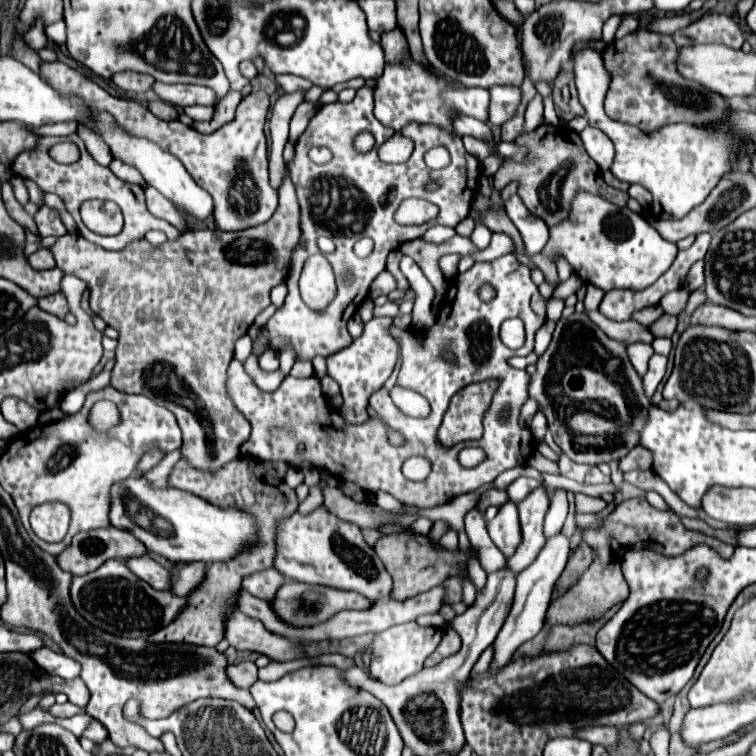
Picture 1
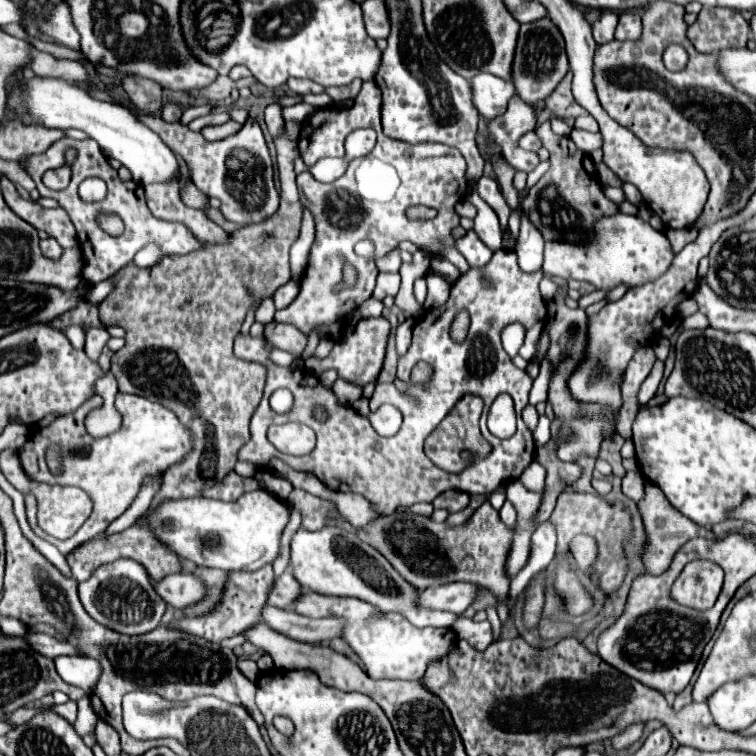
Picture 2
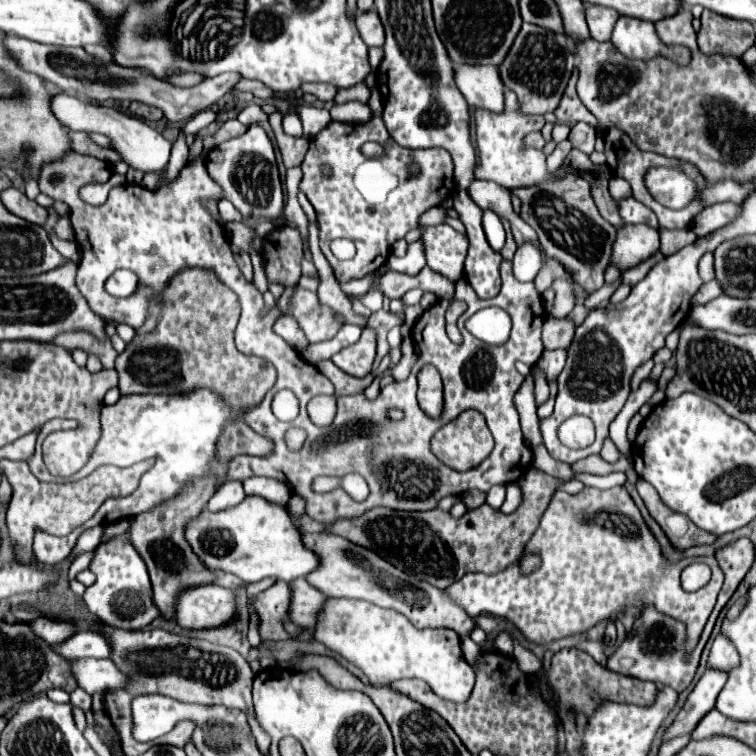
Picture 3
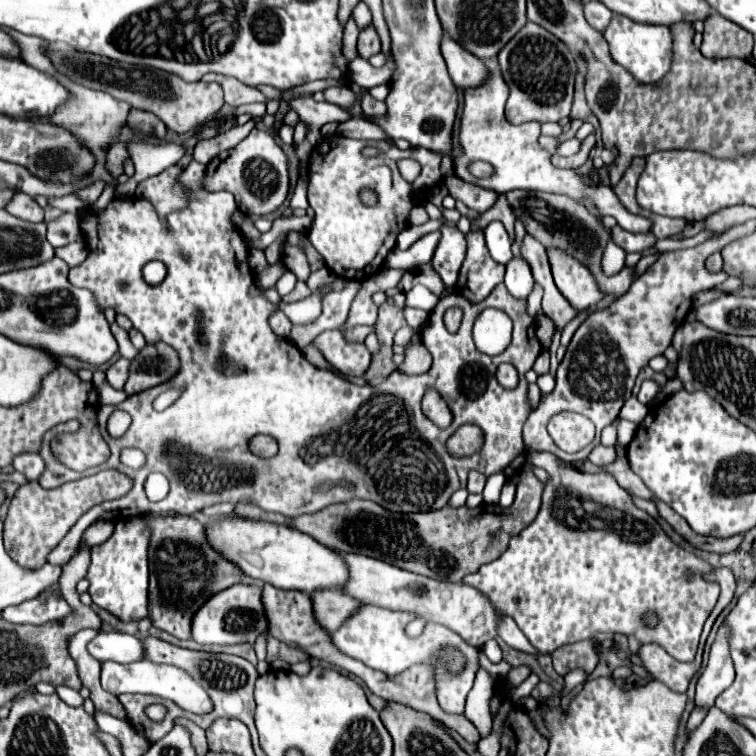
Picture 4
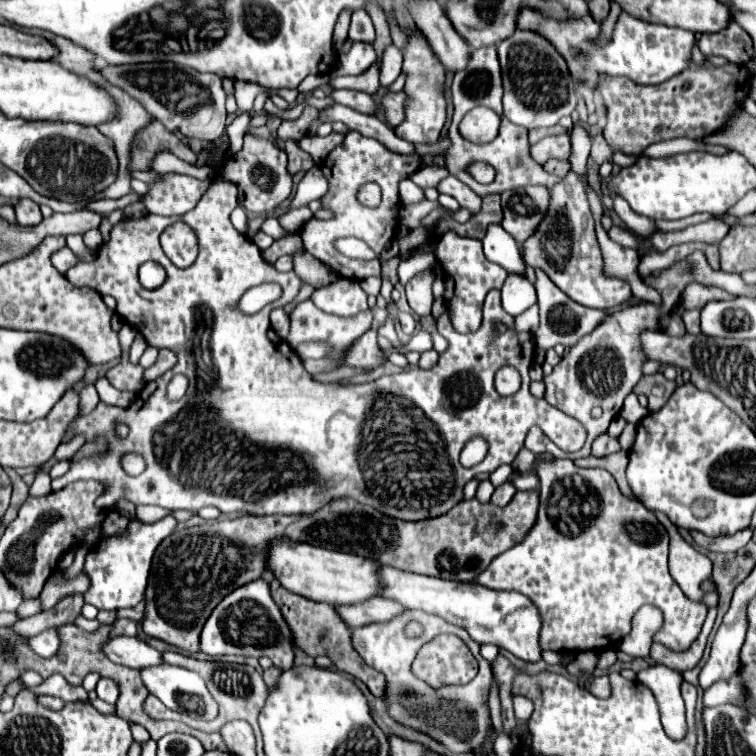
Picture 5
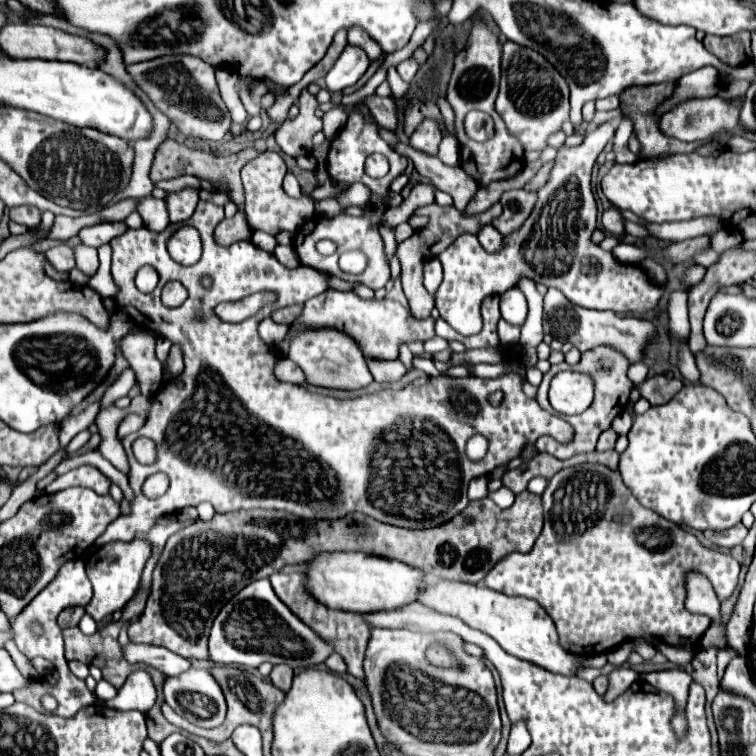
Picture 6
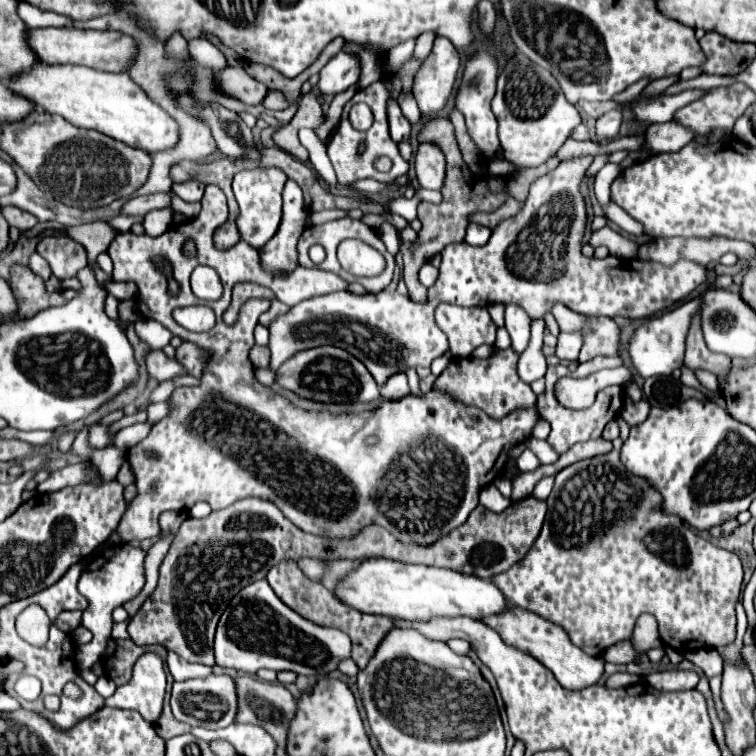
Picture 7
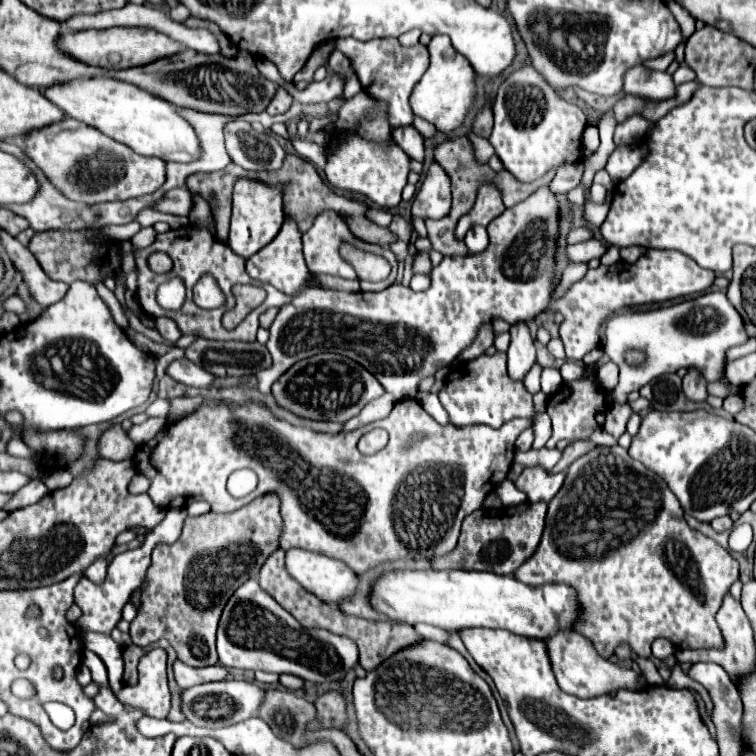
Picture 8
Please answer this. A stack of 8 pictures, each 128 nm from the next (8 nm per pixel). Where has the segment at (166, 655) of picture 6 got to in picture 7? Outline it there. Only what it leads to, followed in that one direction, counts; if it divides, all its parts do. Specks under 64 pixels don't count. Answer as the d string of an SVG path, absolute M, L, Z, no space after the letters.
M168 652L166 666L172 672L174 680L190 680L190 678L202 678L202 676L212 674L210 666L204 666L204 664L198 664L198 662L186 662L184 658L180 658L174 652Z

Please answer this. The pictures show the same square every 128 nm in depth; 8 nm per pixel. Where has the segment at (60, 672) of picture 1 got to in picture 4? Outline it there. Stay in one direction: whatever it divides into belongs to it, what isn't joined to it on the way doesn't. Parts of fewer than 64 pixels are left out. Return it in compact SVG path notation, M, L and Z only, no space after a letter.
M146 660L132 662L132 664L102 662L100 682L102 682L102 688L106 692L114 694L114 696L124 694L124 692L156 694L160 698L168 698L168 700L176 702L180 708L184 708L188 712L204 714L204 712L212 710L212 700L204 692L204 688L200 688L200 684L196 684L196 680L192 680L186 672L180 672L180 668L172 668L172 666L164 666L164 664L152 664L152 662L146 662Z

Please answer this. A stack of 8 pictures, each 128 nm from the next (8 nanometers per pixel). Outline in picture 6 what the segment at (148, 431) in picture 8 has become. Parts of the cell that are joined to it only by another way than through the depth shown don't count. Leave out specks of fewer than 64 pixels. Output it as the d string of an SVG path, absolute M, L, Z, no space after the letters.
M128 414L122 422L120 422L120 428L118 428L118 436L120 438L124 438L126 434L130 434L130 432L136 432L140 426L144 424L144 418L142 416L138 416L138 414Z

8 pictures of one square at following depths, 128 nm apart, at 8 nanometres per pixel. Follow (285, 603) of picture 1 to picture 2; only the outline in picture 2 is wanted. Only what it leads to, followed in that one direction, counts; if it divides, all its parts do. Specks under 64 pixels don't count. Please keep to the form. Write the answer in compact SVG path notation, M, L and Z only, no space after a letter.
M304 592L302 596L298 596L298 600L294 602L294 612L298 612L300 616L308 616L308 618L326 618L326 616L342 616L346 620L346 628L342 638L354 648L354 652L362 658L362 662L366 664L366 672L372 678L398 678L398 680L418 680L424 676L424 670L428 666L430 660L440 658L444 654L448 654L456 642L456 634L452 632L452 628L416 628L412 626L408 620L394 624L394 622L368 622L368 618L374 614L372 604L358 600L358 598L338 598L338 596L324 596L324 594L316 594L316 592Z

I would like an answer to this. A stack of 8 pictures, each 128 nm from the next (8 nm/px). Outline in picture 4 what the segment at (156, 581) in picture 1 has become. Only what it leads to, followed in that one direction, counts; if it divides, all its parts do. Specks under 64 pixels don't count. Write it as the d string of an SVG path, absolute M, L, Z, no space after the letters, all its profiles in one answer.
M234 584L208 598L192 616L192 640L200 644L254 644L260 632L268 632L268 620L262 608L262 590L258 586Z

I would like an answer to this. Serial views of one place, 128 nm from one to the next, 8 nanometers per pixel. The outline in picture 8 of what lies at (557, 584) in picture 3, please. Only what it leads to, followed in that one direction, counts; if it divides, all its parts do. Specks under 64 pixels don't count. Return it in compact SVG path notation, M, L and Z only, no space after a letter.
M598 446L594 450L590 450L588 454L584 454L582 458L578 458L568 470L566 470L566 480L560 488L560 492L548 502L548 514L546 514L546 528L544 528L544 534L542 534L542 540L536 548L536 552L532 554L532 558L528 558L516 572L514 572L514 578L526 586L542 586L542 584L566 584L570 586L574 592L576 592L576 598L580 602L580 616L578 620L574 622L574 630L578 634L582 634L584 638L588 638L596 652L602 656L602 658L610 658L614 654L614 648L620 644L620 642L628 642L632 646L632 650L642 656L642 658L650 658L650 644L656 640L656 638L666 638L670 640L676 648L682 648L682 650L698 650L698 648L722 648L724 646L724 636L722 636L722 630L718 628L716 624L716 612L720 610L722 606L722 600L726 596L726 592L730 590L730 586L739 580L740 569L739 563L730 550L722 548L720 544L716 544L714 540L706 538L704 534L700 534L698 530L692 530L686 520L684 520L684 510L680 506L680 502L676 500L676 496L666 488L664 480L644 468L640 462L632 460L628 456L628 450L624 450L622 446Z

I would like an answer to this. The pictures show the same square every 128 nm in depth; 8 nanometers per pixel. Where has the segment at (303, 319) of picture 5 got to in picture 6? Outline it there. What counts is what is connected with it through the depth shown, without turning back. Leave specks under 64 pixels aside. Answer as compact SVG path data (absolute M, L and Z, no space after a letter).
M332 326L328 328L302 328L290 332L290 350L288 358L296 362L304 374L306 382L314 386L326 386L326 388L342 388L342 390L356 390L364 388L372 382L372 374L368 372L368 366L364 362L364 354L356 340Z

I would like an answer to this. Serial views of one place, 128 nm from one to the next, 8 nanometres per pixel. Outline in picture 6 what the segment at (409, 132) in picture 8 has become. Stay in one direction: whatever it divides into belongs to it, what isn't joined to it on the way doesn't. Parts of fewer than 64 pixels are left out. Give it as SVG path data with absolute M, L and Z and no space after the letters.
M372 94L372 96L362 98L360 102L366 104L366 108L370 110L372 118L380 126L384 126L388 130L394 130L396 128L396 124L398 124L398 112L396 112L396 104L394 104L392 98L380 98L380 96Z

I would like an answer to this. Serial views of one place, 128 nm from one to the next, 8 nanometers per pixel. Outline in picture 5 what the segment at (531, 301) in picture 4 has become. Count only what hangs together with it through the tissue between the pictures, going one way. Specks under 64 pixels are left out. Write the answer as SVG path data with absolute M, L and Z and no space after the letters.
M538 304L530 306L528 310L524 310L518 318L516 318L516 330L526 330L526 332L534 332L538 328Z

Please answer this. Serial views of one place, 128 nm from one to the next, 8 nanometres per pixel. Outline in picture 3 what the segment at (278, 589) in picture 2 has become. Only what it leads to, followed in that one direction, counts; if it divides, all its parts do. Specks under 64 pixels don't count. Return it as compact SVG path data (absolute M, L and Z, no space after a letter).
M296 578L290 584L288 618L304 630L314 630L316 612L324 606L324 600L326 598L316 588L312 588L304 578Z

